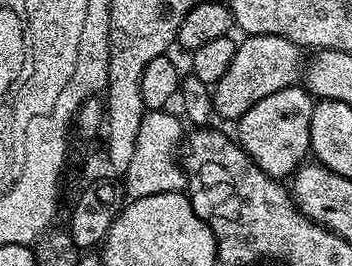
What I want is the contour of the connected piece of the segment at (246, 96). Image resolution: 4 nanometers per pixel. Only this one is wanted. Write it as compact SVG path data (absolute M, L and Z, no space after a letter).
M249 34L237 45L234 60L230 60L230 68L226 68L222 80L211 87L215 117L239 120L258 100L266 100L266 96L274 96L274 92L282 92L282 88L295 86L301 81L302 71L306 66L306 58L301 47L277 34Z

